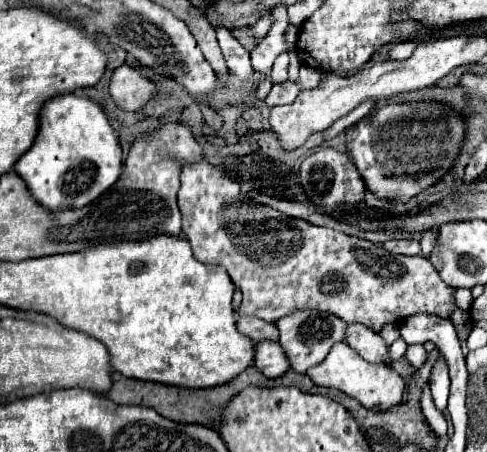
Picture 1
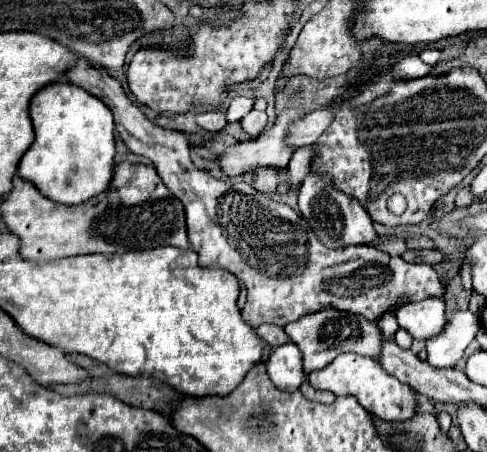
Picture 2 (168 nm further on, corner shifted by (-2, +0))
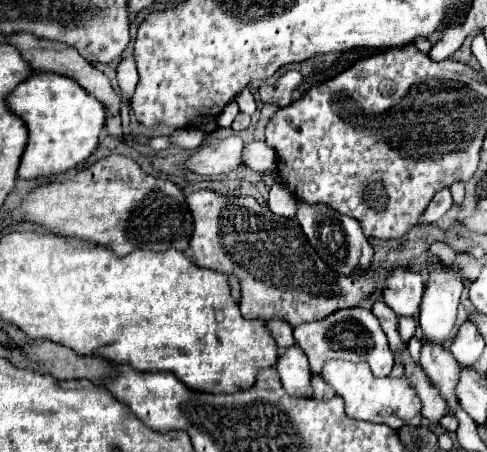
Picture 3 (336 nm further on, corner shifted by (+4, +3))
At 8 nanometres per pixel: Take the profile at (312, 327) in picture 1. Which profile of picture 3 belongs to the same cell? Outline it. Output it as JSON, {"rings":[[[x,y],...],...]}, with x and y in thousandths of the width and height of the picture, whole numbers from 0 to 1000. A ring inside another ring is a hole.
{"rings":[[[706,681],[706,686],[694,686],[690,695],[678,695],[674,704],[657,708],[657,712],[616,717],[604,726],[604,748],[608,748],[608,761],[632,788],[645,832],[661,827],[665,805],[682,792],[747,801],[760,810],[764,827],[772,827],[772,832],[797,832],[809,810],[809,792],[797,770],[793,739],[789,739],[776,704],[752,681]]]}

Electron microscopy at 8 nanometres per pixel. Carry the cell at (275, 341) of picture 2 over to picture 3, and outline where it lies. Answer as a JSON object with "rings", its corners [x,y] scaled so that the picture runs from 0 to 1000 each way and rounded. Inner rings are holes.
{"rings":[[[554,708],[550,712],[550,730],[554,739],[563,743],[575,779],[587,774],[591,765],[604,765],[604,743],[600,743],[600,721],[591,712],[579,712],[579,708]]]}

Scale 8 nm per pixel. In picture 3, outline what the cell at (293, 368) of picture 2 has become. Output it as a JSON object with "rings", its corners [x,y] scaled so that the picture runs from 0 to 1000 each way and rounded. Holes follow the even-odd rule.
{"rings":[[[600,765],[591,770],[567,801],[567,819],[575,827],[579,854],[591,872],[600,876],[641,876],[641,823],[632,810],[632,792],[628,783],[612,770]]]}

